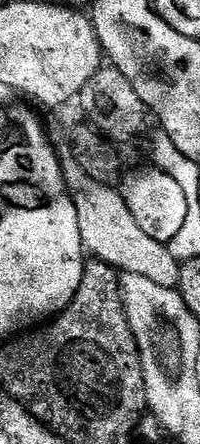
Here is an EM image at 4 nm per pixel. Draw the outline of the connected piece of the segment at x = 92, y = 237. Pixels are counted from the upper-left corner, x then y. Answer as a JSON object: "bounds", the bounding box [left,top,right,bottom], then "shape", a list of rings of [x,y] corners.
{"bounds":[59,150,181,288],"shape":[[[62,150],[59,158],[65,187],[79,217],[79,237],[86,252],[96,262],[112,267],[114,272],[147,277],[147,281],[155,281],[155,285],[176,288],[181,263],[169,252],[166,244],[151,241],[151,237],[143,233],[131,209],[127,209],[127,201],[123,201],[120,190],[116,186],[95,181],[95,177],[87,177],[72,151]]]}

